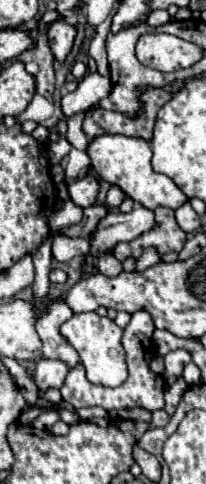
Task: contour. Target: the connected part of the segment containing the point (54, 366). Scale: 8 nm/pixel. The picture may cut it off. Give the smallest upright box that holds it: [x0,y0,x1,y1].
[36,358,68,390]

